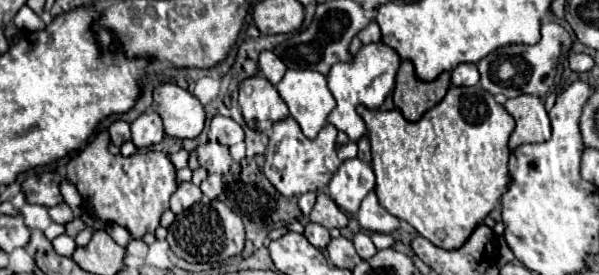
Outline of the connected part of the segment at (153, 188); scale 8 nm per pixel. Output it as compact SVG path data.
M100 131L88 141L66 165L66 179L76 185L88 213L104 223L126 227L132 239L142 239L146 233L154 233L162 211L168 209L170 195L176 191L176 169L162 151L138 151L132 157L122 157L110 155L108 143L108 131Z

